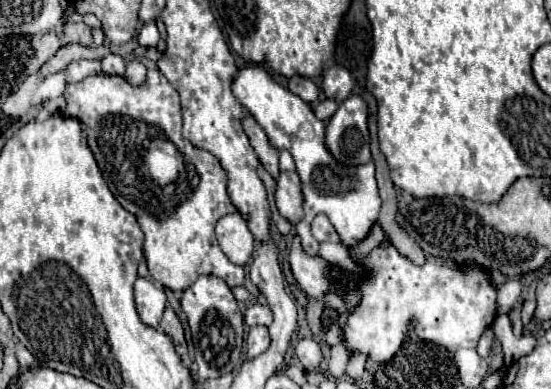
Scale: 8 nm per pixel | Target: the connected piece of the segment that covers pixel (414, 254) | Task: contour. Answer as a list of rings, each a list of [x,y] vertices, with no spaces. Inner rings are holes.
[[[365,93],[365,101],[369,103],[369,131],[371,131],[371,153],[373,153],[373,163],[377,167],[377,185],[379,185],[379,193],[383,199],[383,209],[379,215],[379,225],[383,227],[389,243],[401,253],[407,255],[407,259],[411,259],[415,265],[423,265],[427,261],[427,253],[415,243],[415,239],[411,239],[397,223],[395,215],[397,215],[397,191],[389,179],[389,167],[387,161],[383,157],[383,153],[379,151],[379,141],[377,141],[377,119],[375,119],[375,101],[369,93]]]

